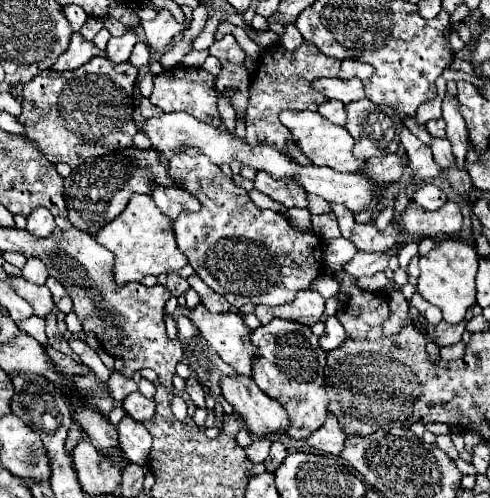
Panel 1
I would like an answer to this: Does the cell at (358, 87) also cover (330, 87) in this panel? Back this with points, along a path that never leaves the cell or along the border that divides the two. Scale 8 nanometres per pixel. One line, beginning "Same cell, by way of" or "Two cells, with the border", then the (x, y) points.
Same cell, by way of (344, 90)

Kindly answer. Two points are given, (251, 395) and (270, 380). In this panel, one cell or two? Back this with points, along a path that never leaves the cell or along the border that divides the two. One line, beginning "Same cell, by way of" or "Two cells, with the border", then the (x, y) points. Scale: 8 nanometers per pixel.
Two cells, with the border (252, 377), (258, 388), (266, 396), (277, 400), (286, 409), (289, 416), (287, 434)

